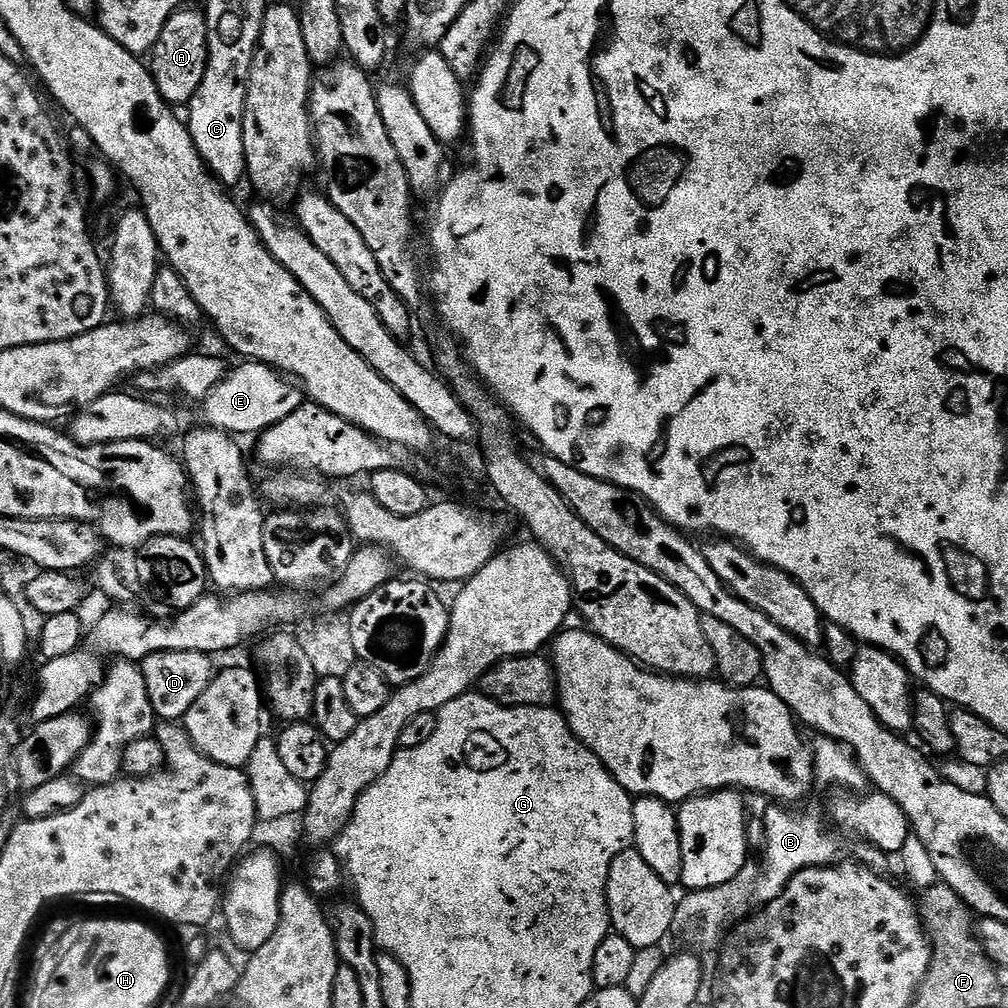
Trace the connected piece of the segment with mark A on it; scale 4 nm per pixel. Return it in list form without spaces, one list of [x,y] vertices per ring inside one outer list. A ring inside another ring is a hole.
[[[178,11],[168,19],[156,47],[150,53],[154,82],[164,101],[173,106],[187,106],[192,101],[208,65],[208,23],[203,11],[188,11]]]

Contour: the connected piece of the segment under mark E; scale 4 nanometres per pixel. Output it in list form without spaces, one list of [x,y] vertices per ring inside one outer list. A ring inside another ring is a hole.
[[[244,362],[241,365],[241,368],[236,368],[233,372],[231,369],[223,382],[203,400],[203,423],[207,427],[227,432],[236,438],[248,436],[251,432],[259,434],[282,422],[282,418],[294,414],[294,410],[298,410],[305,403],[303,391],[275,368],[255,362]]]

